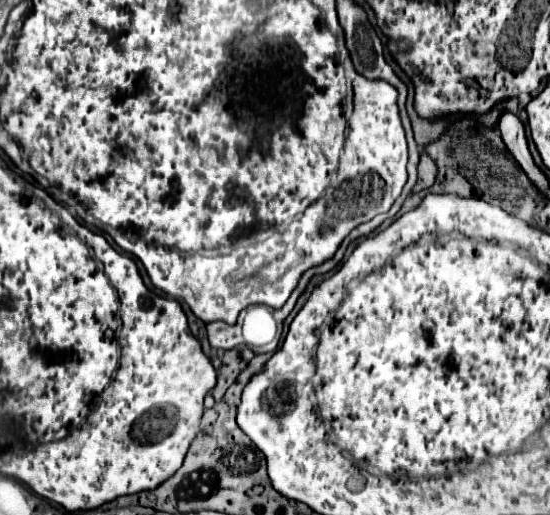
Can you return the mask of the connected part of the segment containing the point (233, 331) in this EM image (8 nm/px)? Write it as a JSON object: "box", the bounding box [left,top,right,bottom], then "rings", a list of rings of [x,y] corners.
{"box":[207,318,243,350],"rings":[[[239,318],[239,322],[235,326],[229,326],[225,322],[211,322],[207,324],[207,336],[209,336],[209,344],[215,350],[231,350],[237,346],[243,346],[243,334],[241,334],[241,324],[243,320]]]}

